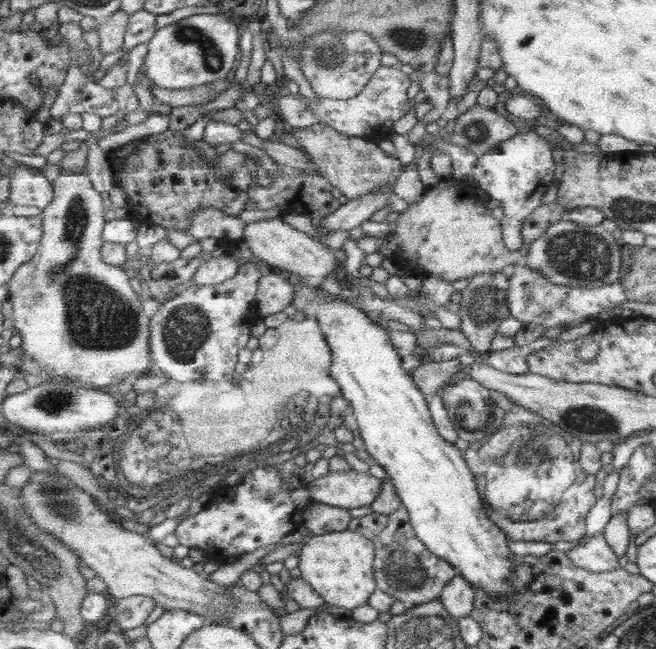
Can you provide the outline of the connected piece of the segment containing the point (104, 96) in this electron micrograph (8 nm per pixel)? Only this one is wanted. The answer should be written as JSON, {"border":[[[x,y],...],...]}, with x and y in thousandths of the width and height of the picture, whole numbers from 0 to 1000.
{"border":[[[111,86],[104,117],[91,134],[81,163],[78,163],[76,190],[82,193],[91,182],[98,182],[98,179],[104,179],[105,176],[123,176],[127,173],[139,173],[140,176],[148,176],[160,182],[181,176],[181,173],[188,177],[194,177],[197,173],[218,169],[220,166],[215,163],[212,151],[209,151],[209,142],[203,139],[200,129],[191,129],[191,133],[175,136],[174,139],[154,133],[154,129],[142,126],[136,117],[130,117],[119,102],[119,86]]]}

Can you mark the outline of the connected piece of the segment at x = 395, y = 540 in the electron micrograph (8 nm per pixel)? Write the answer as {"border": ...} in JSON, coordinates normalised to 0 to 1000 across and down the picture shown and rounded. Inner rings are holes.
{"border":[[[611,780],[596,792],[567,786],[563,794],[541,797],[532,807],[532,817],[569,832],[573,843],[570,872],[575,904],[614,928],[620,938],[671,923],[678,903],[701,884],[681,863],[665,857],[634,826],[619,781]]]}

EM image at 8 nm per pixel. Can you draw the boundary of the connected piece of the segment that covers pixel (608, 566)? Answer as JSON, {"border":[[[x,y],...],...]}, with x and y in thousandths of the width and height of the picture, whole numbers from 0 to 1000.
{"border":[[[915,824],[886,829],[873,844],[867,844],[861,858],[875,872],[883,872],[896,881],[927,881],[942,874],[941,858],[925,843]]]}

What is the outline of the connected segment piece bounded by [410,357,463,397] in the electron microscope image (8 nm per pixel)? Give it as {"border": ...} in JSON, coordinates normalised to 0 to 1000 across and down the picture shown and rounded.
{"border":[[[698,550],[684,556],[646,556],[634,569],[625,572],[631,587],[640,595],[642,602],[648,606],[648,610],[654,612],[669,598],[681,595],[681,589],[688,589],[688,582],[704,573],[703,556]]]}

